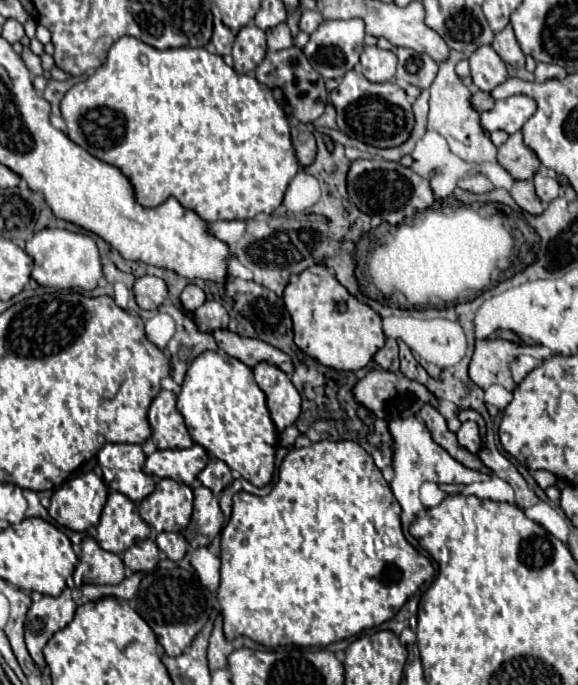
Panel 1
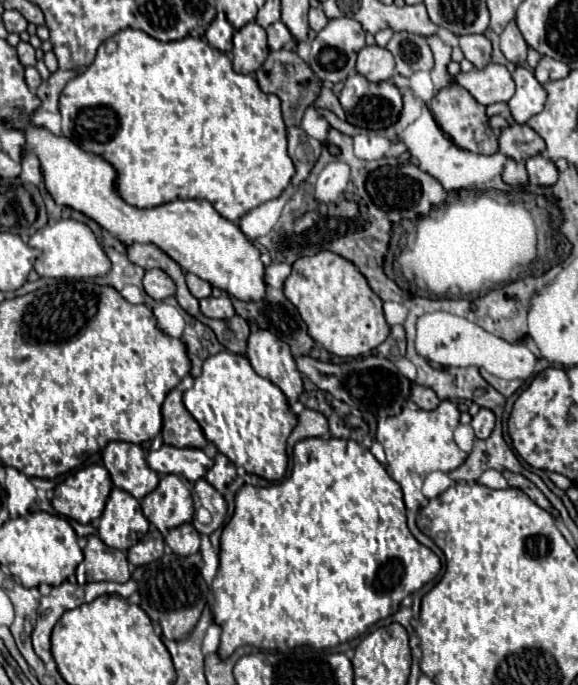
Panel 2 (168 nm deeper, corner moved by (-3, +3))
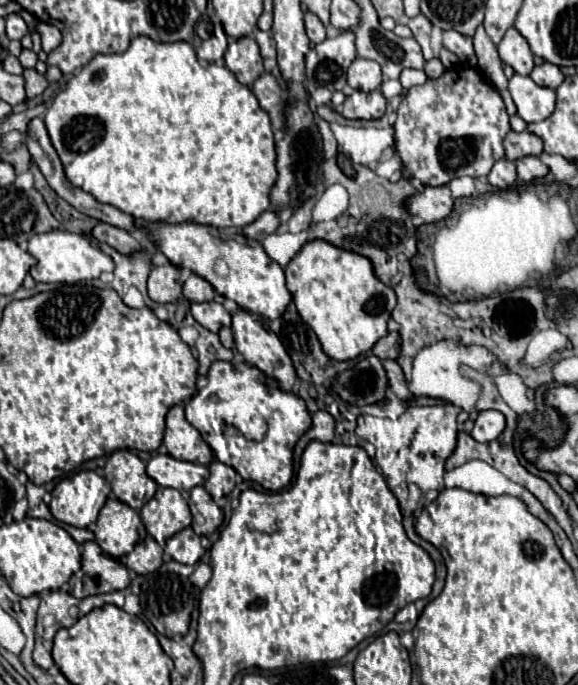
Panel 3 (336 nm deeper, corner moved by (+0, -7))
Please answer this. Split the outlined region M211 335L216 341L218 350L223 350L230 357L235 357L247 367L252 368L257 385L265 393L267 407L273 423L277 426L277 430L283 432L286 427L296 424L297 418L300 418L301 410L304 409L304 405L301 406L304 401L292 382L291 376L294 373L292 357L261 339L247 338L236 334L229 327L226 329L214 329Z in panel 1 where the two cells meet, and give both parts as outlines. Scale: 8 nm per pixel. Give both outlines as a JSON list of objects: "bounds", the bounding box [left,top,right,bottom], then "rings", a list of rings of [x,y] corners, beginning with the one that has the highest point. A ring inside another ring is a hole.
[{"bounds":[211,327,294,377],"rings":[[[229,327],[214,329],[211,335],[216,341],[218,350],[223,350],[230,357],[239,359],[249,368],[255,367],[262,361],[268,361],[268,363],[280,367],[280,370],[290,377],[294,373],[292,357],[261,339],[241,336],[230,330]]]},{"bounds":[252,361,304,432],"rings":[[[268,361],[257,363],[252,371],[257,385],[265,393],[267,407],[277,430],[283,432],[286,427],[296,424],[304,409],[304,405],[301,406],[304,401],[292,378]]]}]

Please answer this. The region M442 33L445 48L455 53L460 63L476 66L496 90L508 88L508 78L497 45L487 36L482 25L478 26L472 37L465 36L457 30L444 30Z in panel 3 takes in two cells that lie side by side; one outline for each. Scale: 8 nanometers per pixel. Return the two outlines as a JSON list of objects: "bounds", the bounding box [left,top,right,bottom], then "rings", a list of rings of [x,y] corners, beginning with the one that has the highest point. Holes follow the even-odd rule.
[{"bounds":[472,25,508,90],"rings":[[[479,25],[472,36],[473,49],[477,57],[476,68],[490,80],[496,90],[508,88],[508,78],[504,72],[504,63],[498,54],[497,45],[487,36],[482,25]]]},{"bounds":[442,30,477,65],"rings":[[[444,30],[442,35],[445,48],[458,56],[460,63],[477,65],[477,57],[473,49],[472,37],[465,36],[457,30]]]}]

